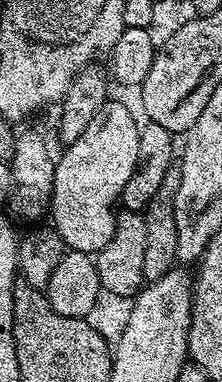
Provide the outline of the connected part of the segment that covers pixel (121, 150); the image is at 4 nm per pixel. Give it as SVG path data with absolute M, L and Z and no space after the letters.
M106 101L106 103L99 109L99 113L95 113L95 117L91 117L91 125L87 125L87 129L83 129L83 133L79 137L79 141L70 143L68 144L68 146L64 148L65 152L62 153L61 159L59 155L59 158L56 160L56 167L54 169L54 193L53 193L53 201L52 201L52 208L51 208L51 218L53 217L53 220L51 220L51 226L53 230L59 233L59 237L65 242L66 248L68 248L68 250L81 251L85 255L96 256L97 252L103 249L103 245L107 245L107 241L111 241L111 233L115 233L115 221L117 220L117 211L115 210L115 208L118 206L119 200L121 198L121 194L123 193L123 189L127 185L127 181L131 181L131 173L135 169L135 165L137 164L137 158L139 157L139 133L141 132L141 129L138 120L136 121L133 120L132 113L129 112L128 109L125 108L123 104L113 103L113 102L114 101Z

